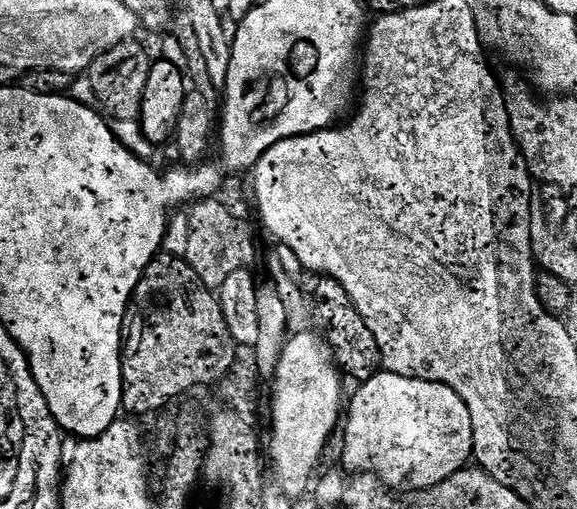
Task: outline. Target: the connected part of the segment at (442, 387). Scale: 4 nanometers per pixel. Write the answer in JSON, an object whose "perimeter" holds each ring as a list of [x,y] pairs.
{"perimeter":[[[380,370],[378,375],[362,380],[356,387],[359,388],[352,399],[350,396],[345,407],[345,418],[341,423],[341,463],[348,472],[375,474],[388,488],[412,487],[415,493],[422,493],[428,487],[436,487],[441,481],[453,477],[472,462],[475,450],[473,417],[465,401],[449,385],[401,377],[392,371]]]}

